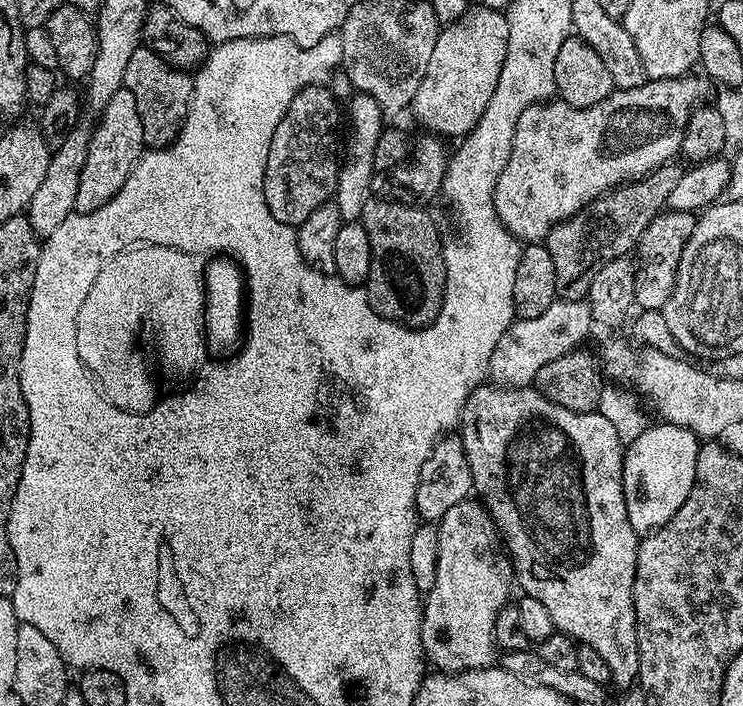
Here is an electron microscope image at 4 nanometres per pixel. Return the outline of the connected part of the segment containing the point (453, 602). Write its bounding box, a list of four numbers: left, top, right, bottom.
[422,498,514,672]

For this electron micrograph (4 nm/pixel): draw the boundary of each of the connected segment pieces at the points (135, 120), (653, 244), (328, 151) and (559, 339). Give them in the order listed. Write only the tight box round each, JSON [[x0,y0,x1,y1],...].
[[75,87,145,212],[634,210,696,312],[264,85,342,226],[488,298,593,388]]

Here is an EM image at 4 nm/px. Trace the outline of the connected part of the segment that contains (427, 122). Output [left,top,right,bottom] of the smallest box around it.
[410,7,509,138]

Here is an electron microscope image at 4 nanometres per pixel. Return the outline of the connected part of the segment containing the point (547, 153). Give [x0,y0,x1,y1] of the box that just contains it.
[494,74,710,242]

